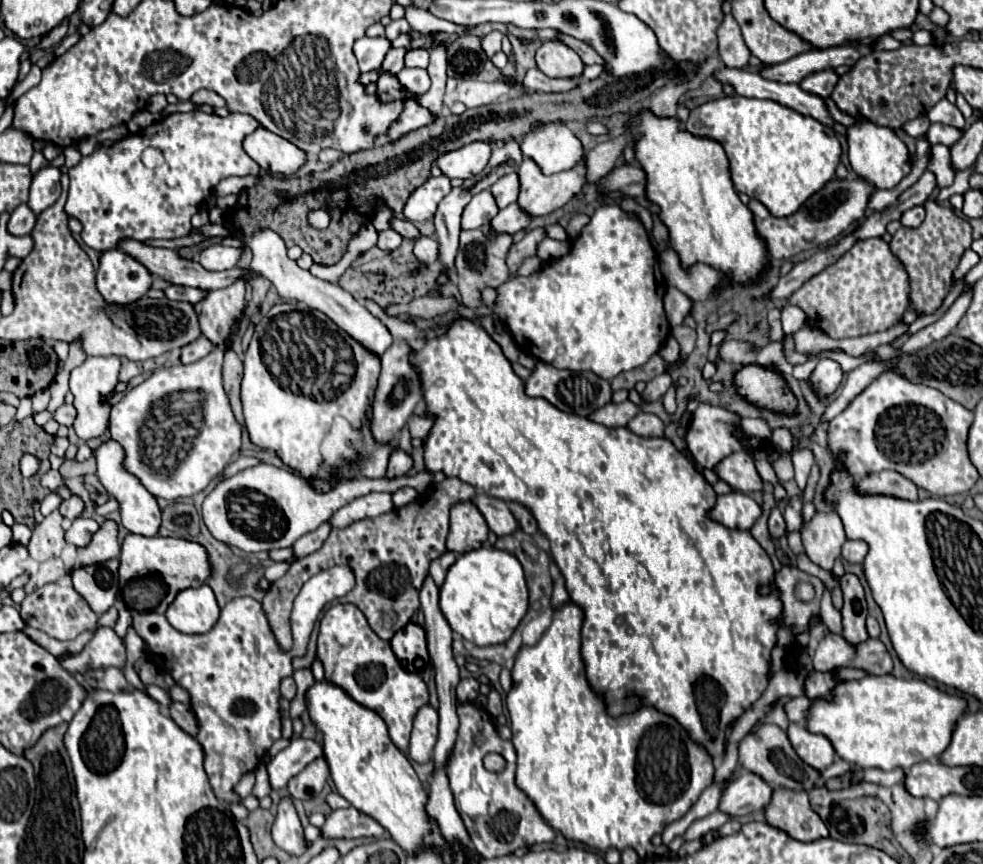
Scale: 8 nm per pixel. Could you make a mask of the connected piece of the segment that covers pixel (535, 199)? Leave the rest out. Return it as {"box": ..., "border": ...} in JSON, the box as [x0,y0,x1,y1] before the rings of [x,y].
{"box":[519,157,587,217],"border":[[[525,157],[521,167],[519,167],[519,179],[521,179],[521,193],[519,193],[519,205],[525,207],[525,211],[529,211],[531,217],[539,217],[539,215],[547,215],[559,207],[563,207],[567,201],[571,201],[575,195],[581,193],[581,189],[585,187],[587,179],[585,179],[585,157],[573,167],[573,169],[567,169],[567,171],[561,171],[561,173],[553,173],[553,175],[543,175],[543,171],[539,169],[539,165]]]}

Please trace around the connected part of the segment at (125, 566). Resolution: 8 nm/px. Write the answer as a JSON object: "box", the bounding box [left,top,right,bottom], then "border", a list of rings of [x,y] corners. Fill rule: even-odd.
{"box":[119,533,211,614],"border":[[[129,533],[121,545],[121,555],[119,555],[119,585],[121,589],[133,581],[139,579],[147,573],[159,573],[163,581],[169,585],[169,595],[166,595],[157,606],[156,612],[164,614],[179,591],[189,589],[189,587],[201,587],[207,583],[211,577],[211,563],[207,549],[195,541],[185,541],[177,537],[145,537],[145,535],[135,535]]]}

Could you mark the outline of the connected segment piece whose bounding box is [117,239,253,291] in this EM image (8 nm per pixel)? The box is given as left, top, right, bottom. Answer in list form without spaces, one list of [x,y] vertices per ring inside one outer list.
[[[121,239],[117,249],[121,249],[123,253],[131,255],[135,261],[139,261],[143,267],[147,267],[147,271],[151,275],[159,275],[163,277],[165,281],[169,283],[175,283],[175,285],[187,285],[187,287],[197,287],[197,289],[203,289],[203,291],[209,291],[209,289],[221,289],[221,287],[227,287],[229,283],[233,283],[233,279],[245,275],[247,281],[253,277],[251,271],[245,271],[245,269],[229,269],[229,271],[221,271],[221,273],[213,273],[213,271],[207,271],[203,269],[197,261],[193,259],[185,259],[179,255],[179,251],[175,249],[159,249],[159,247],[151,247],[151,245],[145,245],[137,239]]]

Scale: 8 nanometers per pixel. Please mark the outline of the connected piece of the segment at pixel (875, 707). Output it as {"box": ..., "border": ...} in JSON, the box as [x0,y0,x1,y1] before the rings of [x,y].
{"box":[805,675,967,771],"border":[[[867,675],[867,677],[863,677],[863,679],[837,683],[837,685],[831,689],[831,701],[827,701],[827,699],[823,699],[823,697],[813,699],[811,707],[807,709],[807,723],[805,723],[805,727],[807,727],[807,731],[811,731],[811,733],[821,733],[821,735],[825,735],[825,737],[831,741],[831,745],[835,747],[835,753],[837,753],[843,761],[847,761],[847,763],[851,763],[851,765],[857,765],[857,767],[861,767],[861,769],[883,769],[883,771],[891,771],[891,769],[895,769],[895,767],[909,769],[911,765],[915,765],[915,763],[919,763],[919,761],[931,761],[931,759],[935,759],[935,757],[937,757],[937,751],[945,751],[945,743],[949,743],[949,731],[953,731],[953,723],[957,723],[957,719],[965,713],[965,707],[967,707],[965,699],[961,699],[961,697],[957,697],[957,695],[943,693],[943,691],[939,691],[937,687],[927,685],[923,679],[897,679],[897,677],[893,677],[893,675],[881,675],[881,677]]]}

